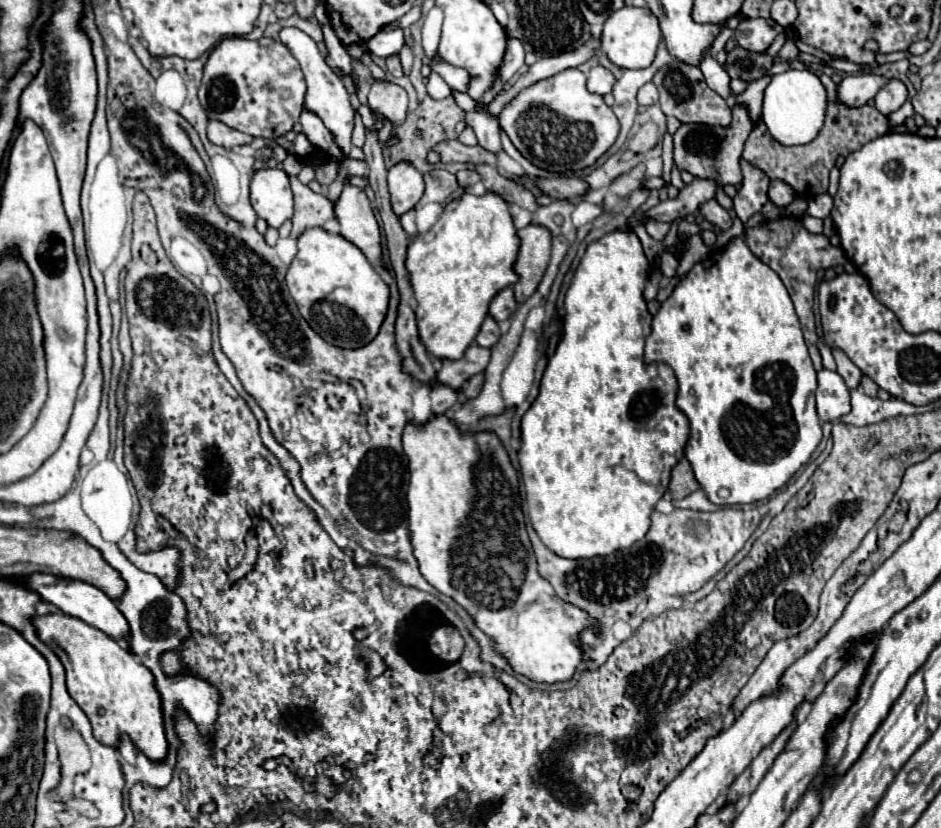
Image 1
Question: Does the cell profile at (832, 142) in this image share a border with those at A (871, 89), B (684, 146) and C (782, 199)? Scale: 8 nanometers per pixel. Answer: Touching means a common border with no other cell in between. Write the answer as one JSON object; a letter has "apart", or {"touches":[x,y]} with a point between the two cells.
{"A":{"touches":[846,105]},"B":{"touches":[745,142]},"C":{"touches":[786,184]}}

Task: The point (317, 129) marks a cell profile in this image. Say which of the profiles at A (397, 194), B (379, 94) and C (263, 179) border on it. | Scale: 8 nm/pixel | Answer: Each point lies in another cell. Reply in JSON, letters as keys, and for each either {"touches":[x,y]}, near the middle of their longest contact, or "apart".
{"A":"apart","B":"apart","C":"apart"}

